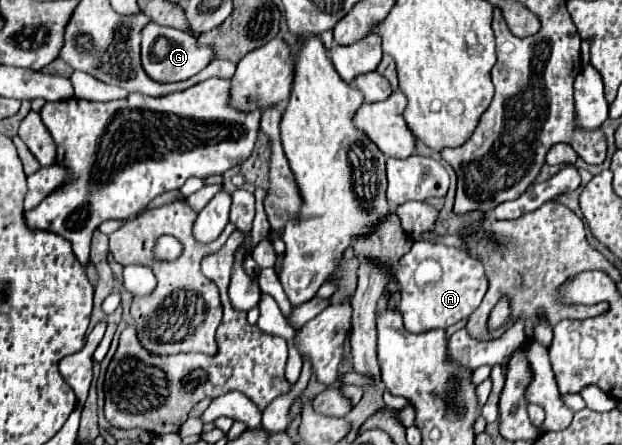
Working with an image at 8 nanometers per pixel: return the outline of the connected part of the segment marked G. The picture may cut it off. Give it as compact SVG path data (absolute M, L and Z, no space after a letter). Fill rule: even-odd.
M151 24L143 30L143 46L141 46L141 62L143 68L151 78L157 82L179 82L187 80L195 74L199 74L205 66L209 66L215 58L213 46L199 46L197 38L193 34L187 34L183 30L171 28L171 26L159 26Z

